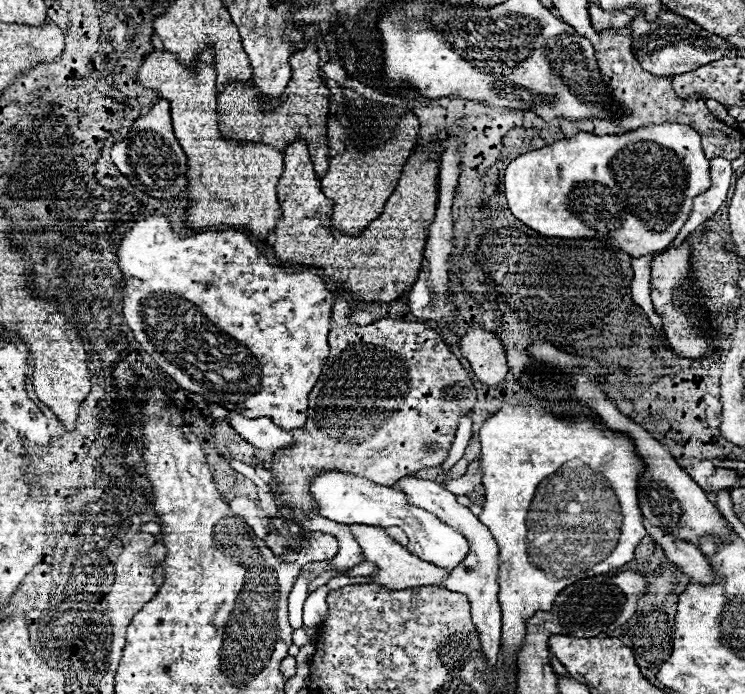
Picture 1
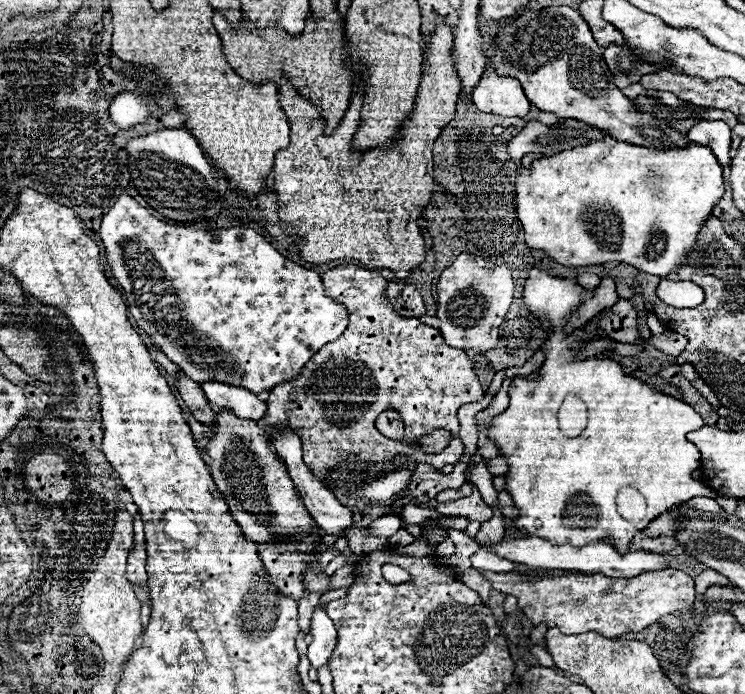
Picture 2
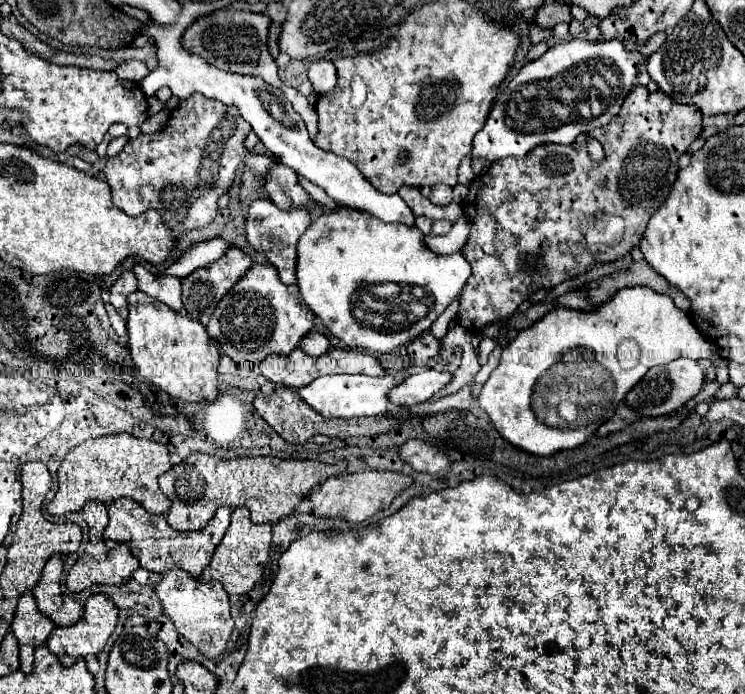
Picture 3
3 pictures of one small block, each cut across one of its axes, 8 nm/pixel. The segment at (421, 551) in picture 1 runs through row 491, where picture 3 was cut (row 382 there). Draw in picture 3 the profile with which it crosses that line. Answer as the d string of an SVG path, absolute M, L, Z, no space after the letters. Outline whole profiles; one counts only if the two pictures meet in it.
M344 374L344 376L320 376L308 386L300 388L298 394L300 398L320 416L324 418L352 418L352 416L378 416L388 412L388 400L386 394L388 390L396 384L392 376L382 376L382 378L372 378L364 374Z

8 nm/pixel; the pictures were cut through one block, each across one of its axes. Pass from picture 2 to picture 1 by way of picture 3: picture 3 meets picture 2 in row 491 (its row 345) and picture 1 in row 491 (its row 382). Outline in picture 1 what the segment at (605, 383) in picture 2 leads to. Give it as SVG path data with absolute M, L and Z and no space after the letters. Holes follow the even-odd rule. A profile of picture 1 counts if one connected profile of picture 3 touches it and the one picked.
M504 406L498 414L494 414L492 418L488 418L484 422L484 426L478 432L480 436L480 470L482 470L482 484L484 484L484 510L478 516L482 524L486 524L494 536L494 540L498 542L498 600L502 606L502 656L504 656L504 666L508 672L518 674L518 652L524 646L524 636L526 636L526 620L530 616L534 616L538 610L542 612L550 612L552 604L556 600L556 596L570 584L590 578L590 576L598 576L598 574L606 574L610 570L622 568L624 564L628 564L634 558L634 550L638 546L638 542L646 536L646 530L642 528L642 512L638 508L638 494L636 494L636 482L638 476L642 474L644 466L640 464L640 458L634 452L634 444L624 436L624 434L614 434L608 430L600 430L600 424L592 422L586 416L572 416L572 418L556 418L552 414L544 414L538 412L534 408L524 408L524 406ZM578 460L586 466L564 466L566 462Z

